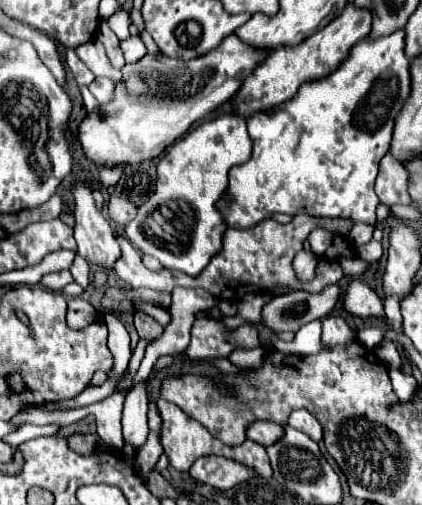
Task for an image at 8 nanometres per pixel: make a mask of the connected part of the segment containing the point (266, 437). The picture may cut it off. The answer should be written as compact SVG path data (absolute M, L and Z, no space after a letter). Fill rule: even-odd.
M254 422L248 426L246 436L252 442L258 442L262 446L270 446L270 444L278 442L278 438L282 438L282 426L278 426L274 422Z

